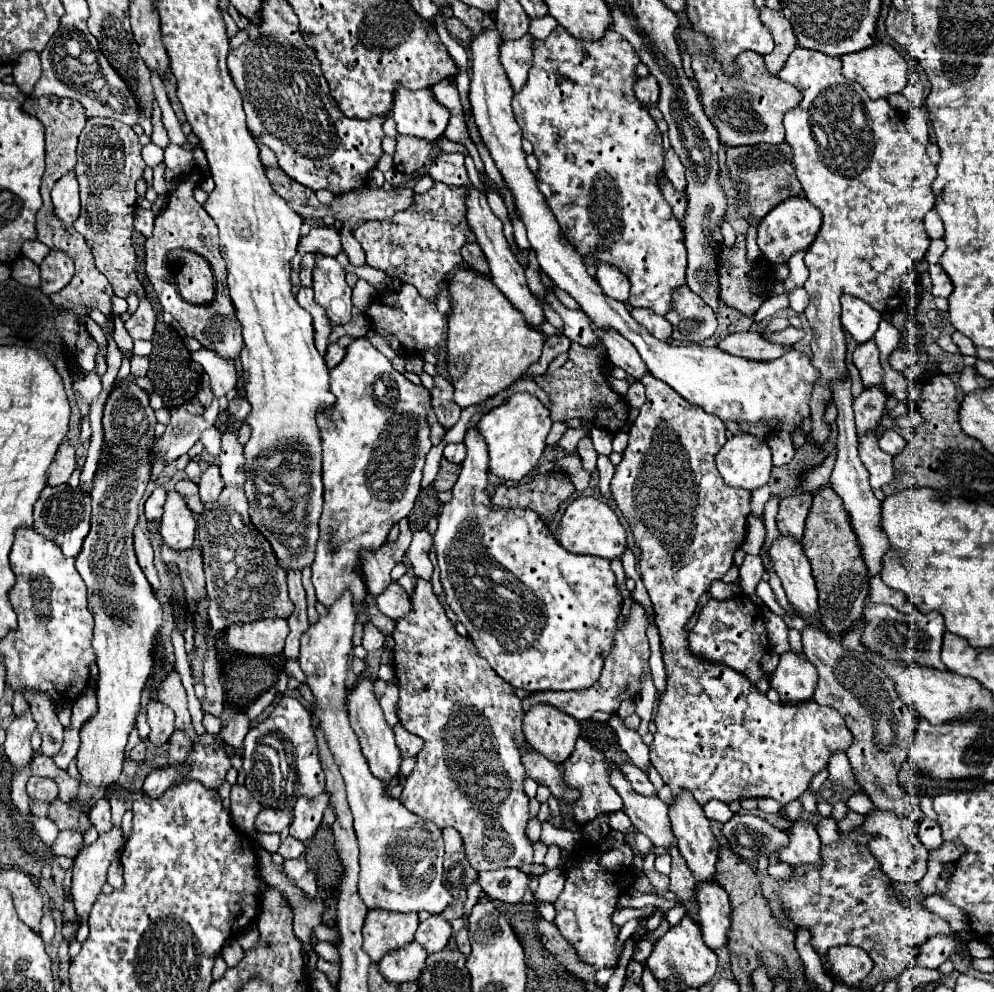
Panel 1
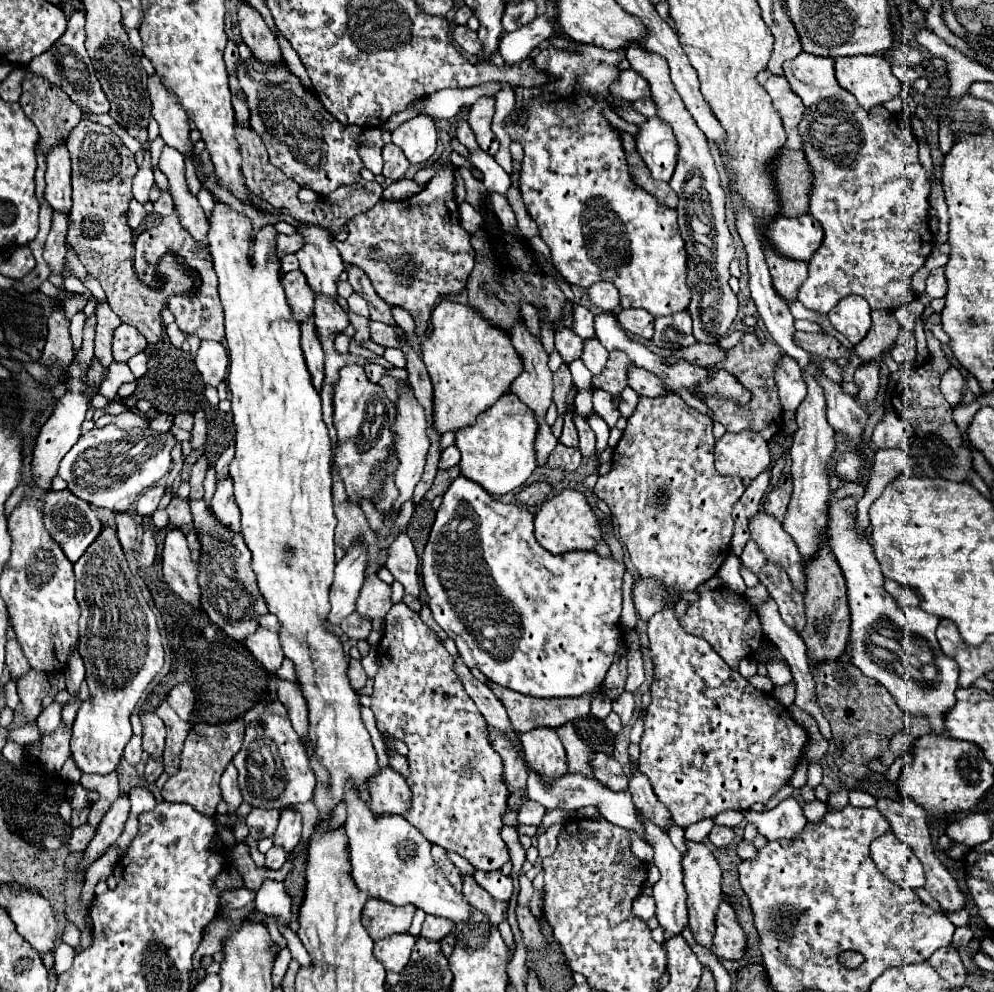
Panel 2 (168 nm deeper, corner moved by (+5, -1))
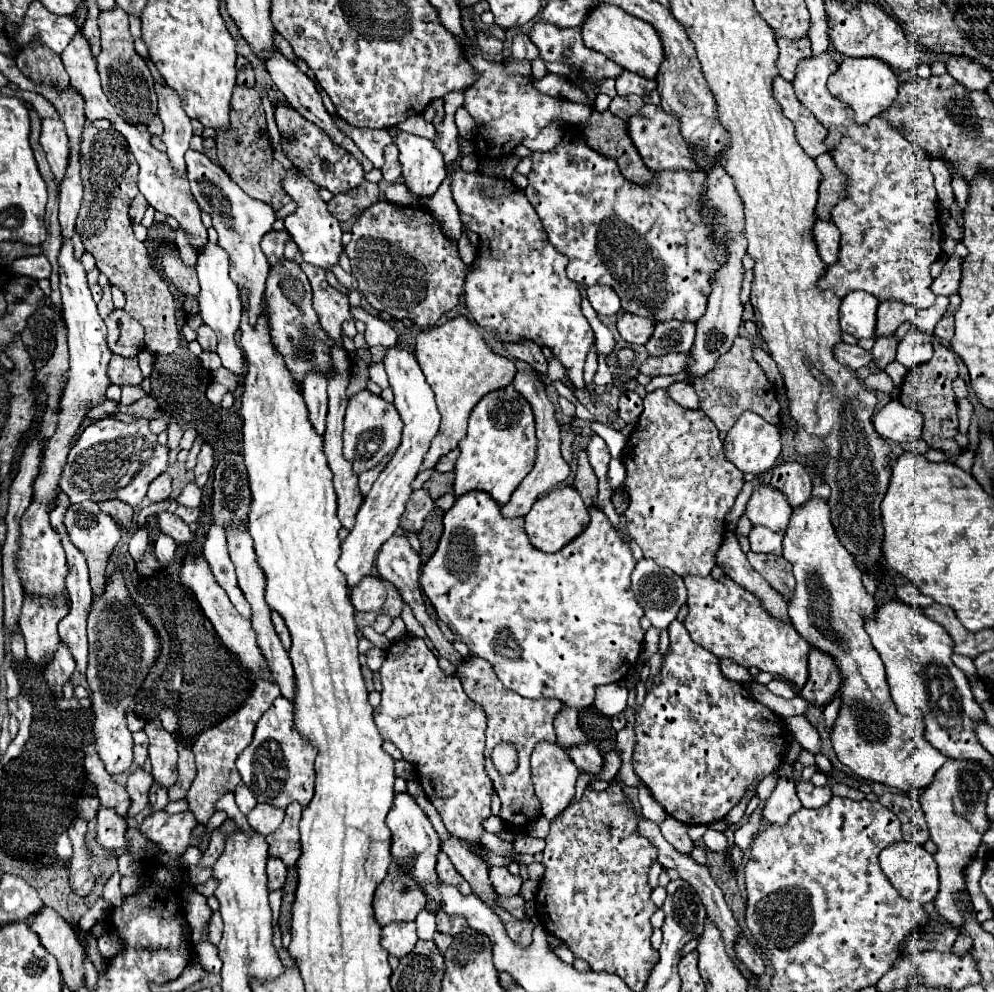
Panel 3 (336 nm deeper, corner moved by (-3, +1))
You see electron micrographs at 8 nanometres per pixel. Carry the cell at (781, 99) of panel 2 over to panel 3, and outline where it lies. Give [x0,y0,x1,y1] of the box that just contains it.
[773,76,831,158]

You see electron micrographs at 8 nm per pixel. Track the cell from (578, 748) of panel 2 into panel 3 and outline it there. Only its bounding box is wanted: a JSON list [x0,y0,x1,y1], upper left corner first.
[555,706,585,748]

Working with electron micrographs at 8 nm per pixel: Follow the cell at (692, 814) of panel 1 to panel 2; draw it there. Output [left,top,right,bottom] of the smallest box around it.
[683,840,723,948]

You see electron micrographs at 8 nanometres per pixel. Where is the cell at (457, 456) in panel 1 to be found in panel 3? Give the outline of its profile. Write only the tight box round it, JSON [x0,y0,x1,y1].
[435,448,457,472]

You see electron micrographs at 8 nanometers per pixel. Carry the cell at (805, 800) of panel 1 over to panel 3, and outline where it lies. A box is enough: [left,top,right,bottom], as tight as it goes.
[785,716,821,754]

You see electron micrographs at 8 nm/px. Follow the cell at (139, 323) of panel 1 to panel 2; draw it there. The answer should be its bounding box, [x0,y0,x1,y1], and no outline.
[113,324,147,362]

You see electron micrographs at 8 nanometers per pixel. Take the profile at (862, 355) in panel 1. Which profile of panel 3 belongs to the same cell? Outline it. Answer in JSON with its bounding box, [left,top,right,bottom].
[877,302,917,336]

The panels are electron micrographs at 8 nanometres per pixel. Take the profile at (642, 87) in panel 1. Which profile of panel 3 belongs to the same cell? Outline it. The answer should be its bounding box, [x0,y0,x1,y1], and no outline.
[615,70,657,96]

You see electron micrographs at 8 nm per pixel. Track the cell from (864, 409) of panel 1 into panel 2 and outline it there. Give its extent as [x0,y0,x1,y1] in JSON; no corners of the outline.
[855,364,879,404]

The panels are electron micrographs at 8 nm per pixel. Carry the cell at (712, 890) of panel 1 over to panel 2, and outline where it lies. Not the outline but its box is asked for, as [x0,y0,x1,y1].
[711,900,745,960]

